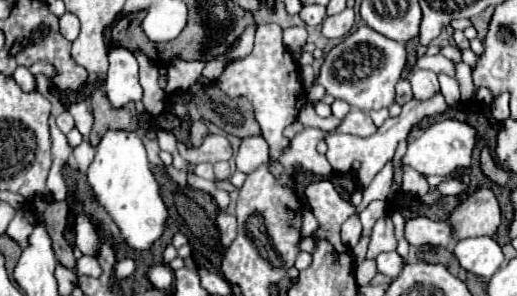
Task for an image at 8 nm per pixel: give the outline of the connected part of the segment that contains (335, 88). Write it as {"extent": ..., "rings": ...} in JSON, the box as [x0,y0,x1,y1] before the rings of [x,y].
{"extent":[312,26,406,112],"rings":[[[360,26],[344,42],[336,44],[324,58],[318,76],[312,84],[318,84],[326,94],[348,102],[362,112],[388,108],[394,102],[394,86],[406,66],[406,48],[402,42],[380,36],[368,26]]]}

